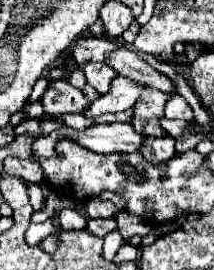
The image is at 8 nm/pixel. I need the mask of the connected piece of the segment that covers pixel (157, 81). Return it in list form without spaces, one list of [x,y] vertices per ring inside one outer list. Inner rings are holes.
[[[120,48],[114,54],[108,54],[108,66],[112,66],[120,76],[128,76],[136,82],[142,82],[142,86],[162,90],[168,96],[176,94],[176,84],[166,74],[146,64],[142,58],[138,58],[136,52],[128,48]]]

